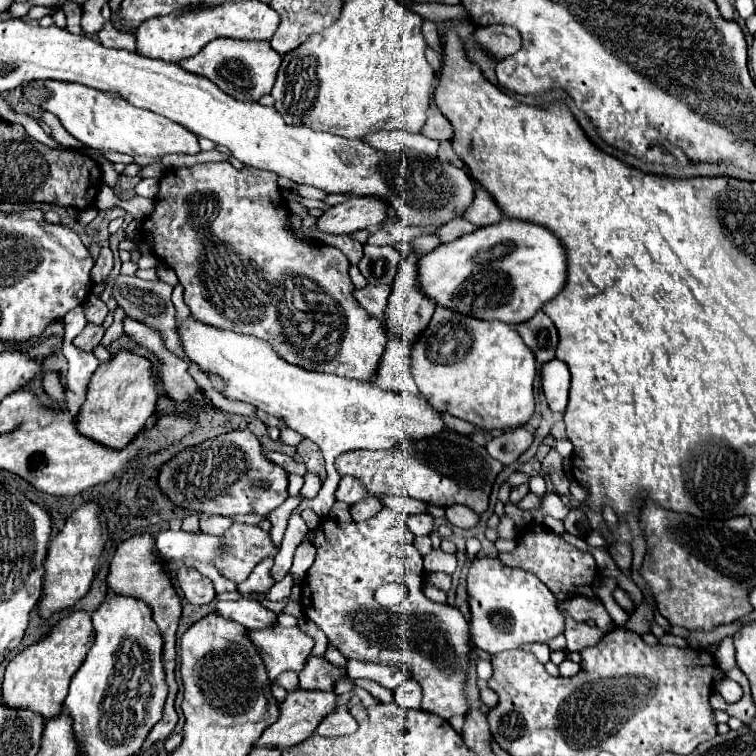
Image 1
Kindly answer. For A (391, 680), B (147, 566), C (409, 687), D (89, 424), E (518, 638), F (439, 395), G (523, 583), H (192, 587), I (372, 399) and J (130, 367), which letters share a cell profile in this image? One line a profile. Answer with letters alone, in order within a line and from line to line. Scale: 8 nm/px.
A
B
C
D J
E G
F
H
I

